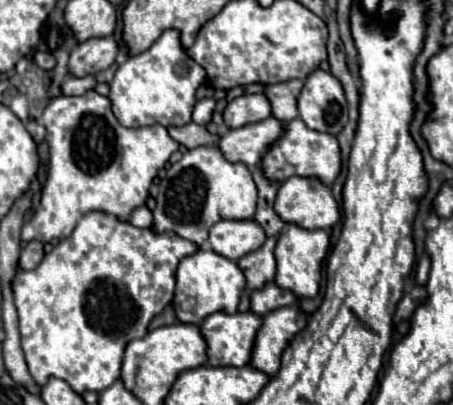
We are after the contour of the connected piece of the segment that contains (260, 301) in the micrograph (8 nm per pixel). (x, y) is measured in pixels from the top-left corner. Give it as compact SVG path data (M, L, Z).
M275 282L265 284L259 290L253 290L251 294L251 310L265 316L267 312L281 308L281 306L291 306L295 304L295 294L291 290L283 290L279 288Z

